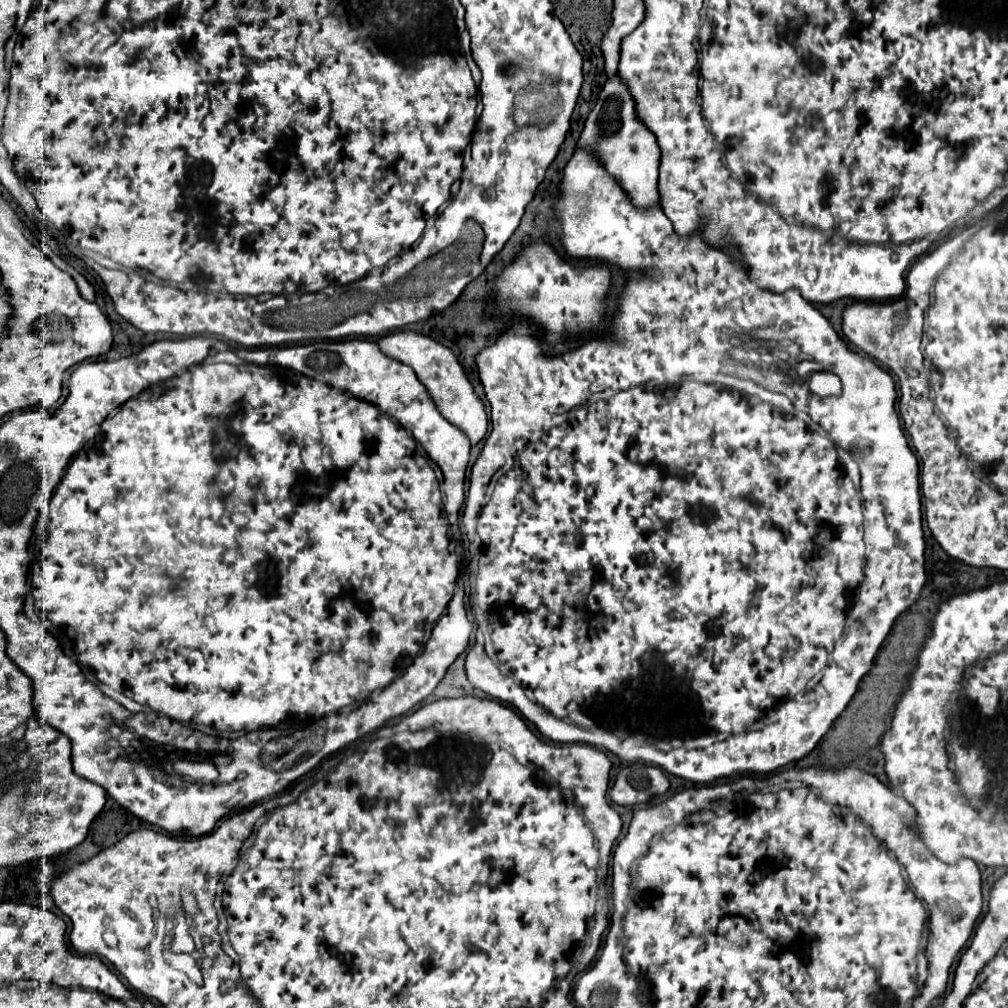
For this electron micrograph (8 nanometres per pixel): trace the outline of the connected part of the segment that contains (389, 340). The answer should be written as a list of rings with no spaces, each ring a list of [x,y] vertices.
[[[389,331],[383,337],[377,339],[379,349],[387,355],[393,357],[405,365],[409,365],[419,381],[425,385],[425,389],[429,391],[433,403],[437,405],[439,413],[451,421],[453,425],[457,425],[471,441],[471,445],[477,445],[485,435],[487,435],[487,413],[483,403],[479,401],[479,397],[475,395],[463,367],[459,365],[459,361],[455,359],[453,351],[447,349],[445,345],[437,343],[435,339],[421,335],[417,331]]]

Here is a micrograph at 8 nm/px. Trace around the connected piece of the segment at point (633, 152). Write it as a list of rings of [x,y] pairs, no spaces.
[[[619,75],[607,79],[603,85],[599,99],[585,121],[585,129],[581,133],[579,145],[589,145],[597,151],[603,167],[621,183],[621,187],[629,193],[633,205],[649,207],[657,203],[657,175],[659,175],[659,147],[657,137],[639,121],[637,105],[631,97],[629,87],[625,87]]]

